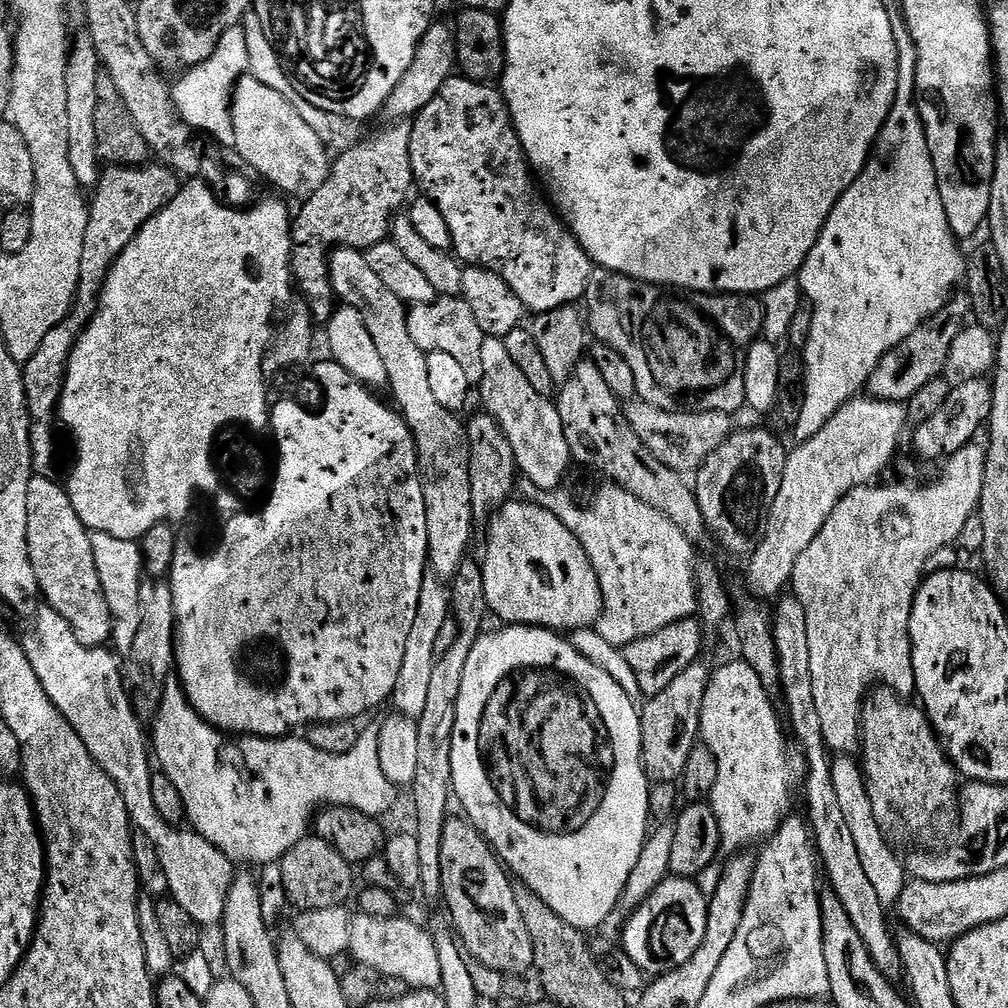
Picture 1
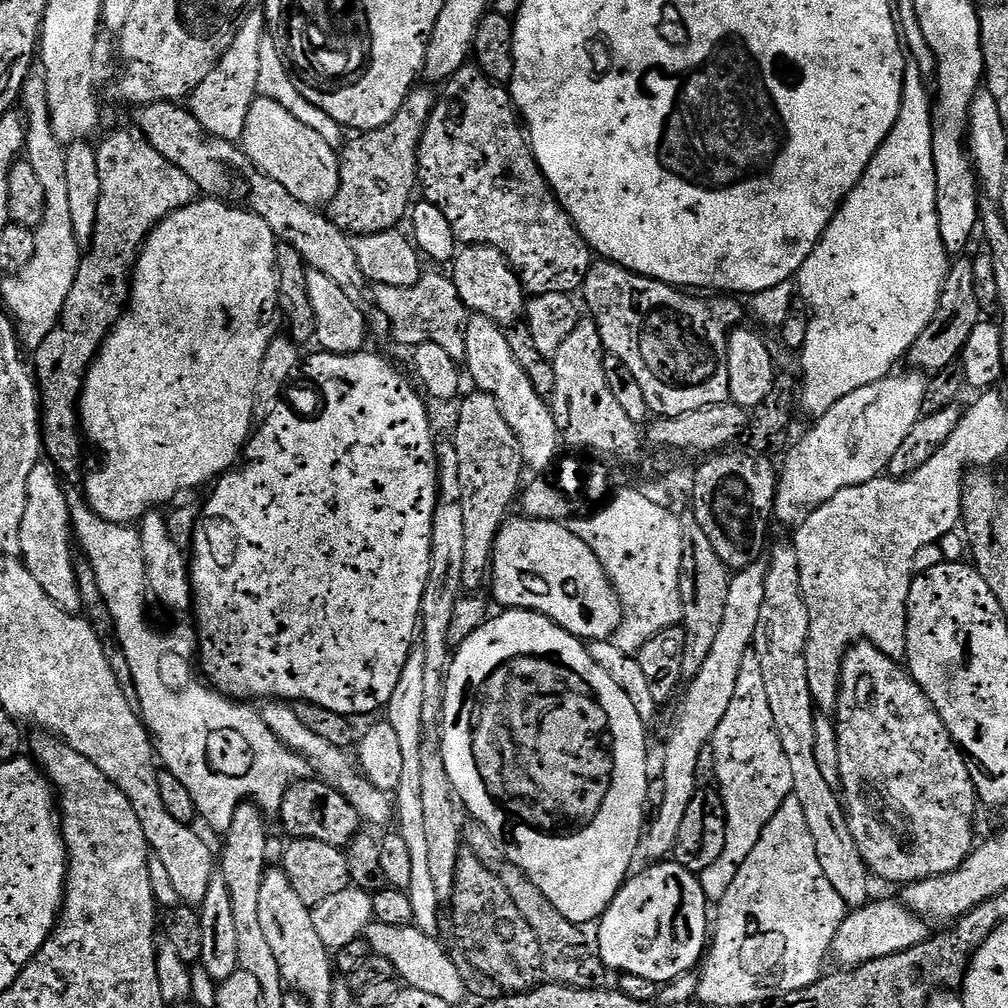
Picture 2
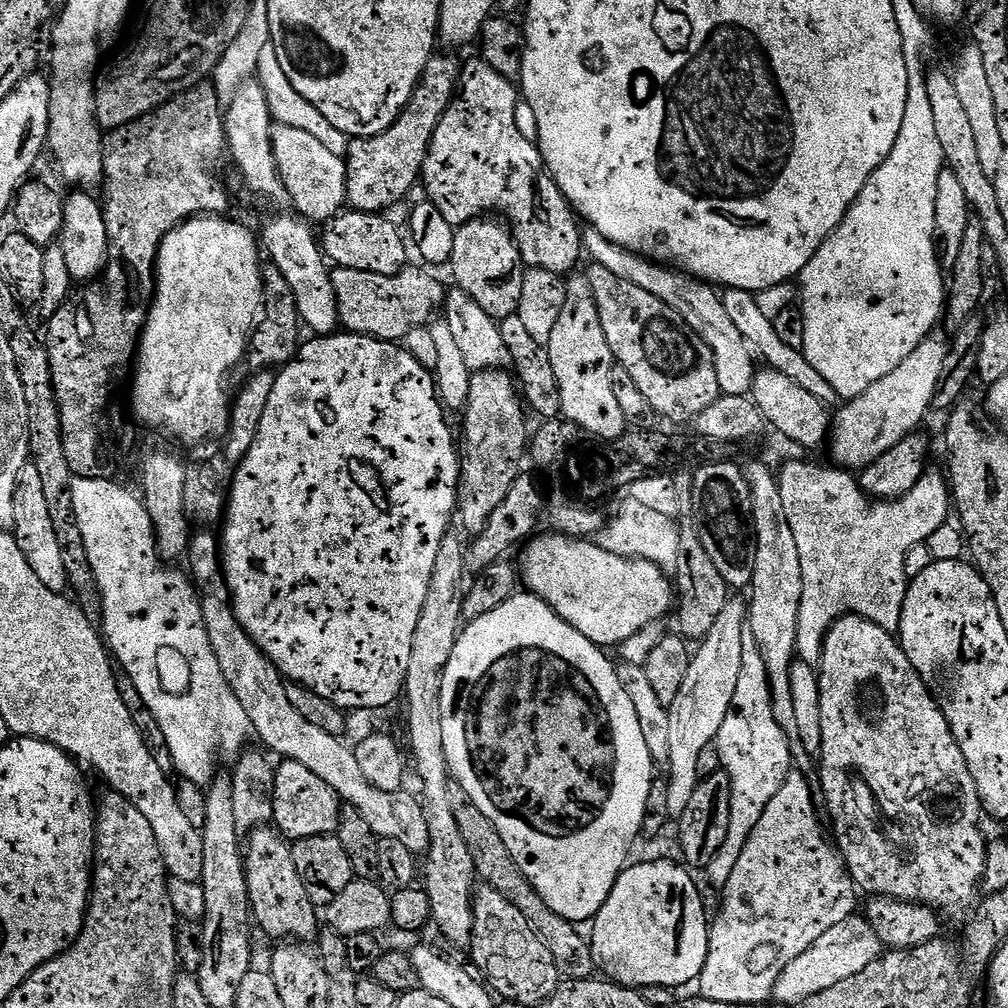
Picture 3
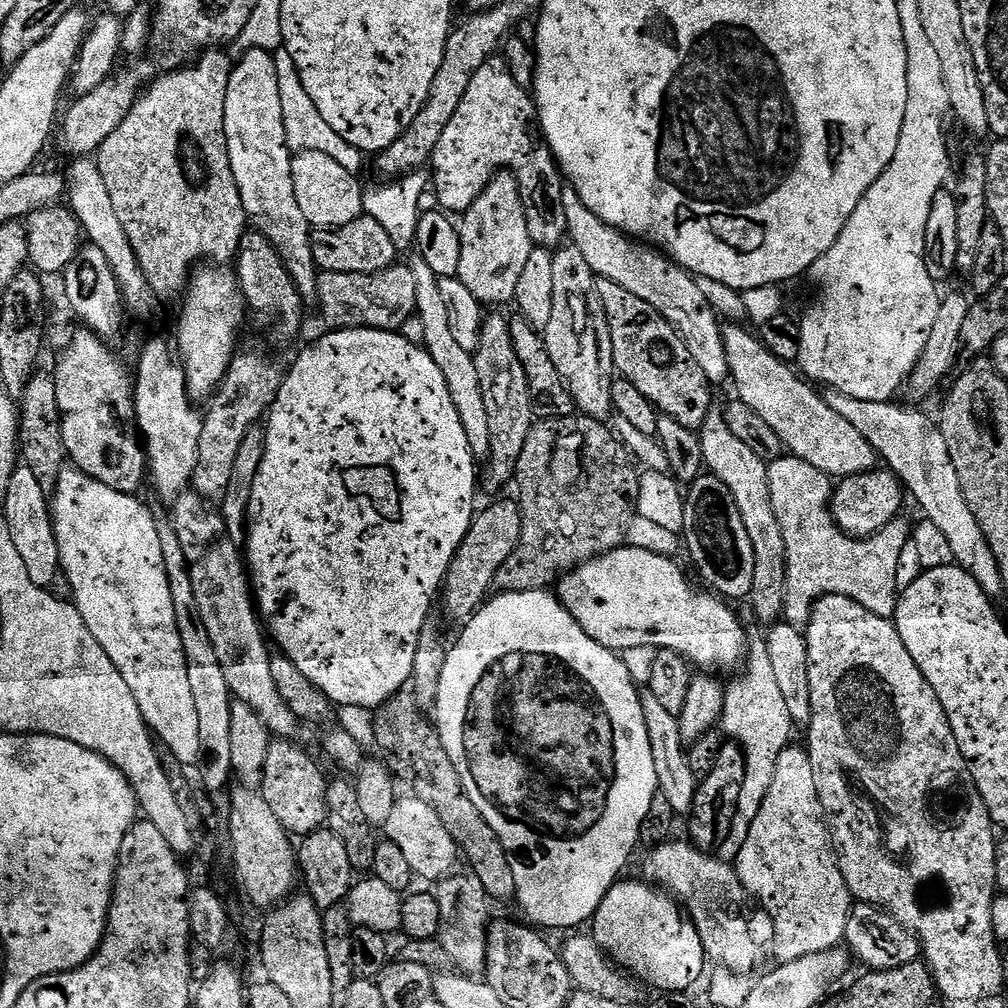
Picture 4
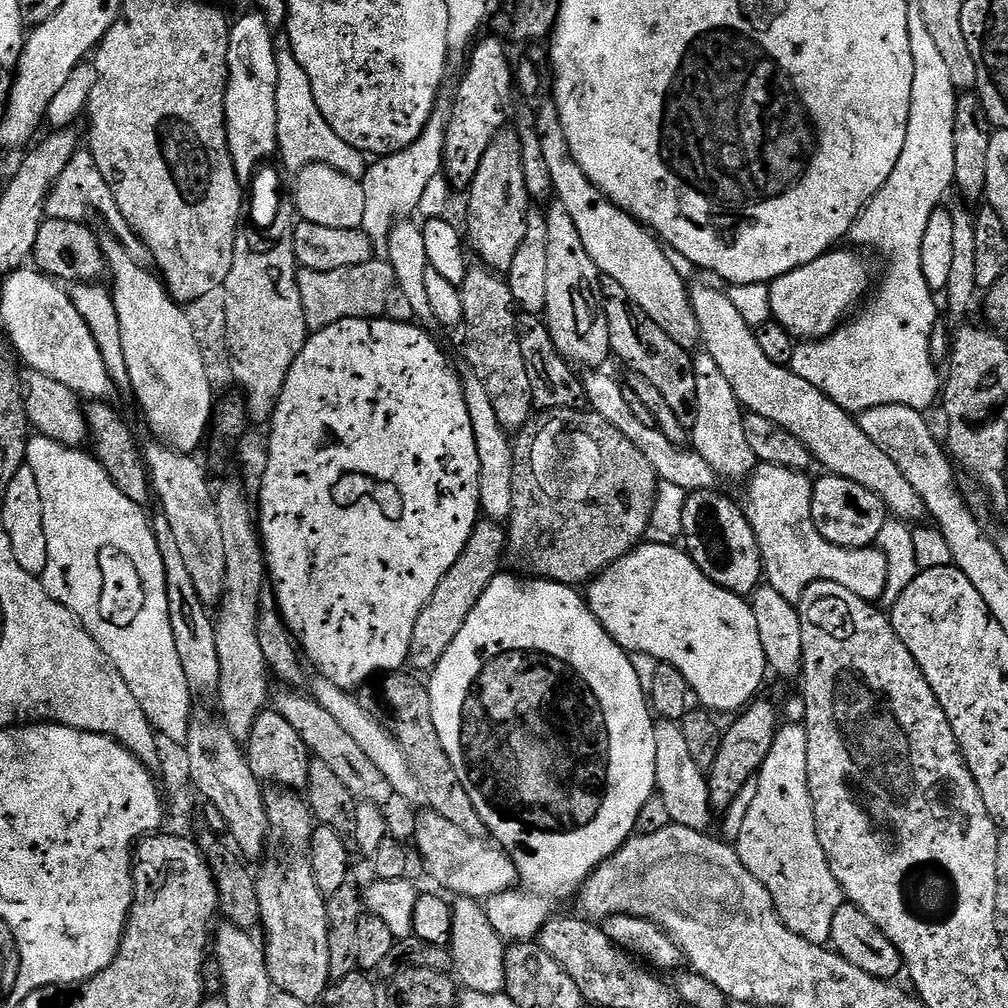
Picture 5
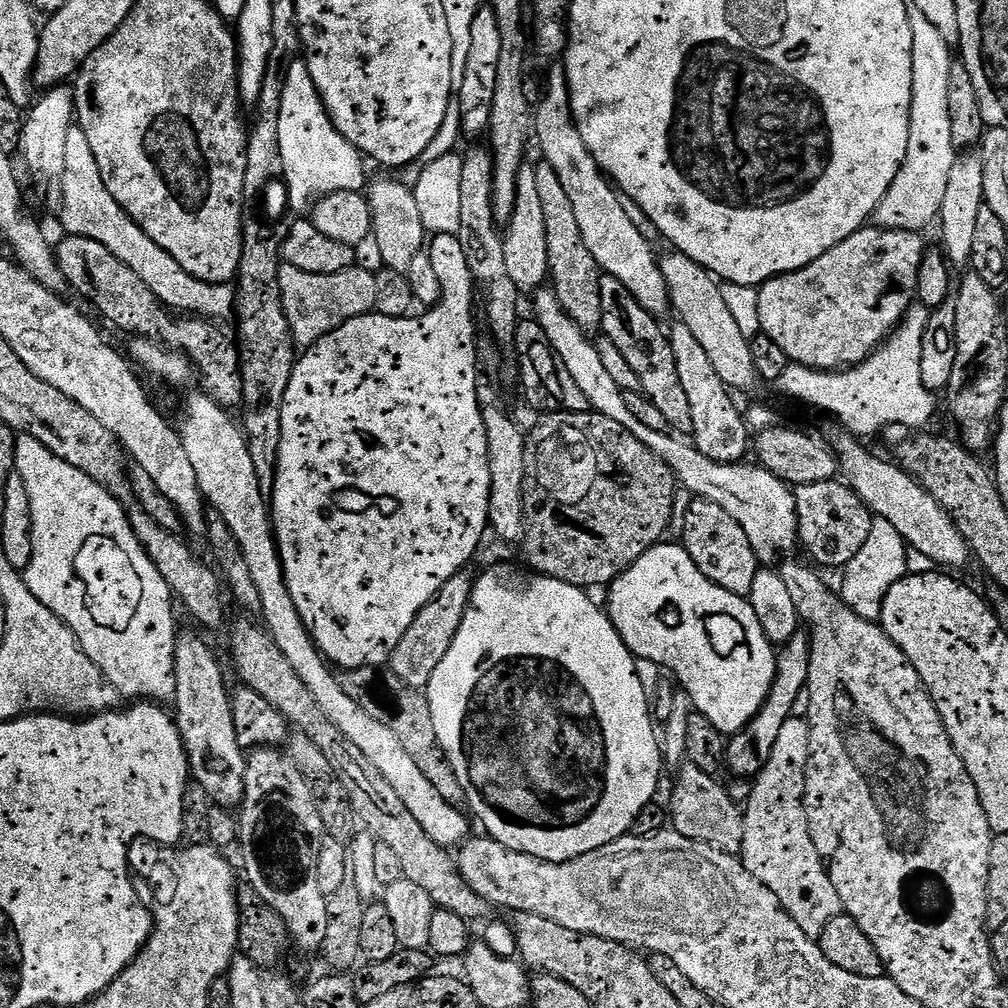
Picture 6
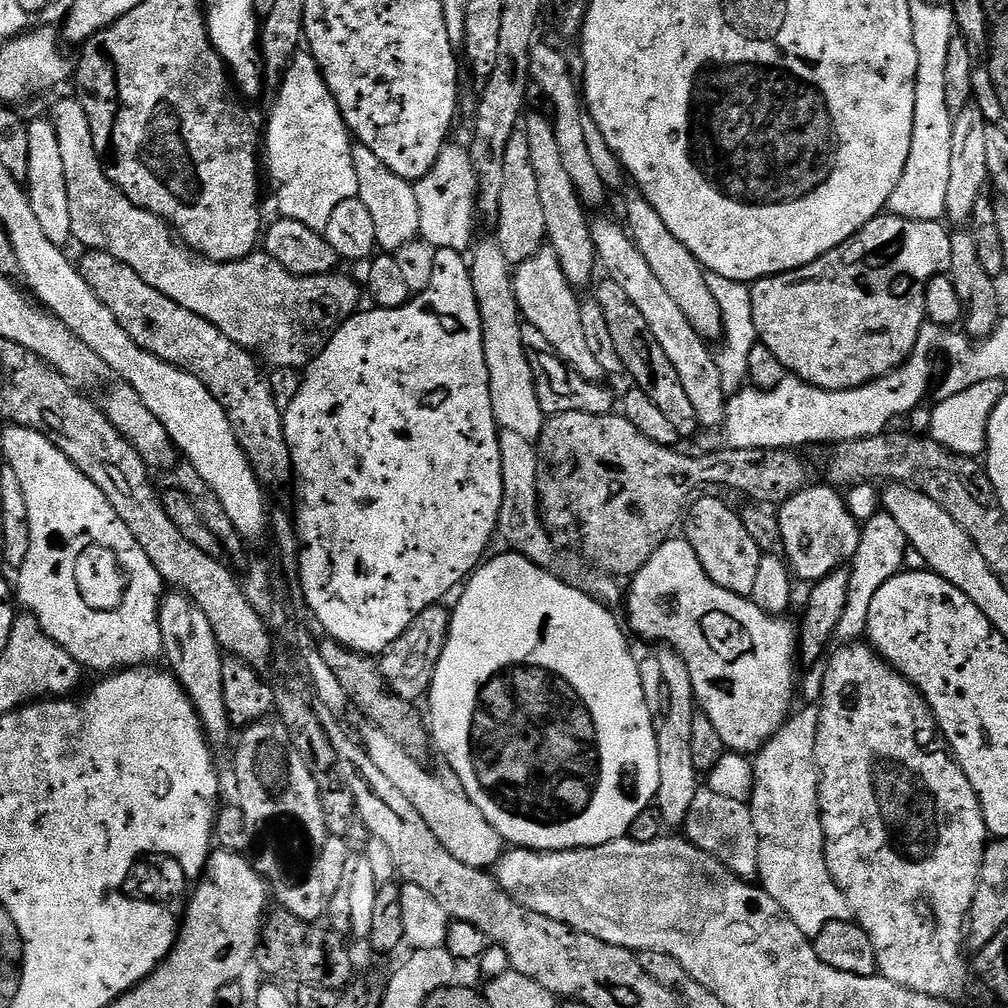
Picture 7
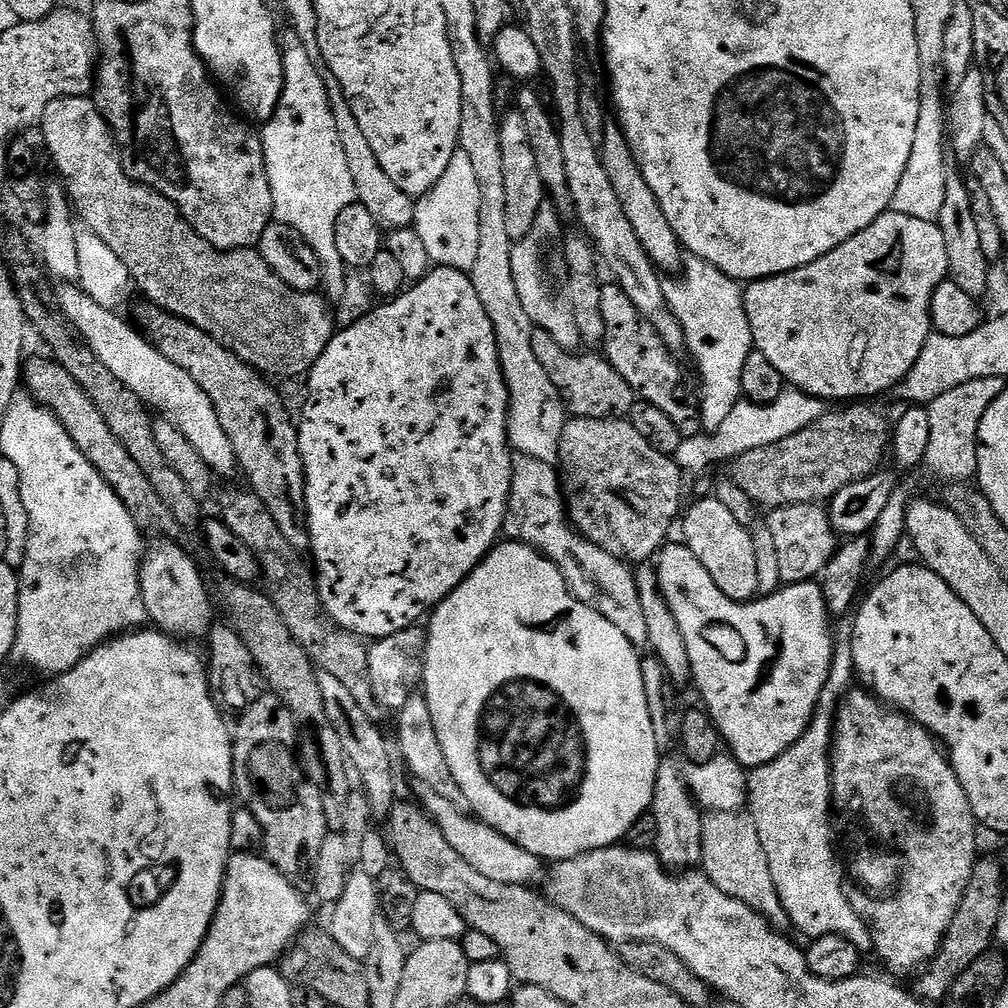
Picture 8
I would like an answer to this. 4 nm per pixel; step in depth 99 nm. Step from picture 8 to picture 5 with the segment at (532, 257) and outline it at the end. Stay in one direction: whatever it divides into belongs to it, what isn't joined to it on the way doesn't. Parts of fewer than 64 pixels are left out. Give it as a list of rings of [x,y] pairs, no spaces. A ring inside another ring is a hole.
[[[604,370],[585,371],[582,379],[587,407],[602,418],[606,418],[606,422],[610,422],[614,430],[622,430],[622,434],[626,434],[626,438],[630,438],[630,442],[634,442],[634,446],[638,446],[638,450],[646,454],[650,466],[654,466],[657,477],[663,483],[665,480],[666,483],[681,488],[681,493],[684,494],[717,487],[717,474],[708,465],[706,458],[702,458],[695,450],[689,450],[687,447],[676,447],[674,442],[670,442],[670,439],[666,438],[657,427],[642,426],[641,420],[630,411],[630,406],[626,406],[625,389],[621,381],[619,384],[614,377],[607,376]],[[757,463],[756,469],[746,481],[746,487],[748,487],[746,515],[760,547],[760,563],[763,575],[766,577],[767,587],[778,590],[778,594],[782,594],[782,598],[799,602],[806,586],[819,580],[829,580],[838,582],[838,586],[846,586],[846,590],[850,590],[850,594],[858,594],[858,598],[869,602],[879,601],[887,589],[886,558],[876,546],[839,548],[826,542],[826,538],[822,538],[822,534],[818,534],[812,517],[813,481],[807,480],[808,478],[805,473],[796,472],[793,468]]]

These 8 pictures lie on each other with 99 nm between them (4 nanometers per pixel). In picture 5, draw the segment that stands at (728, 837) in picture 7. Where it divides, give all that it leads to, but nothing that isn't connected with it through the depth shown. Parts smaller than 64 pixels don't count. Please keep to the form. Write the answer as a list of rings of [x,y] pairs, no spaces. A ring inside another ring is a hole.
[[[657,719],[654,730],[654,770],[656,771],[656,792],[666,802],[673,824],[686,826],[690,830],[708,832],[711,829],[714,809],[710,802],[708,777],[705,769],[690,758],[686,738],[682,738],[679,723],[674,720]]]

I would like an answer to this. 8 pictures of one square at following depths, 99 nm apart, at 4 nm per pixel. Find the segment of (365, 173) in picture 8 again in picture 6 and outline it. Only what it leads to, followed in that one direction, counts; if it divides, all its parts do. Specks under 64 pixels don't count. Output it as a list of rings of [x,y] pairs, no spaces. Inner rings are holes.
[[[376,180],[372,184],[371,181],[366,195],[372,208],[373,235],[380,260],[393,273],[404,274],[411,269],[414,258],[425,247],[426,233],[422,226],[422,214],[418,214],[415,191],[407,183],[399,182]]]

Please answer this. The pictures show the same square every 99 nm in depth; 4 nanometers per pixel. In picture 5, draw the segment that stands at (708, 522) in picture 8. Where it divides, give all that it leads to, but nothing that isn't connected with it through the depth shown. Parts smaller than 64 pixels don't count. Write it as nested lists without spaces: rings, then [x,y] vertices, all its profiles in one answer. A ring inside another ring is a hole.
[[[707,488],[701,492],[690,492],[683,497],[684,509],[680,512],[680,528],[684,531],[683,547],[692,561],[700,567],[700,573],[710,582],[730,590],[736,596],[751,597],[762,584],[762,565],[760,563],[760,547],[756,541],[754,530],[750,526],[745,509],[740,508],[728,496],[723,496],[716,488]]]

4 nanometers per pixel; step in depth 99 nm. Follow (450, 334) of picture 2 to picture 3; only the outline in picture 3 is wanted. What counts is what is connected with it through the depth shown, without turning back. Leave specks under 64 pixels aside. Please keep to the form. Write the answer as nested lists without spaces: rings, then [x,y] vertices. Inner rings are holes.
[[[409,266],[393,276],[338,267],[333,267],[331,273],[343,327],[357,336],[403,341],[415,328],[425,327],[437,315],[436,307],[439,304],[441,307],[446,300],[446,288],[430,273],[419,272],[415,266]]]

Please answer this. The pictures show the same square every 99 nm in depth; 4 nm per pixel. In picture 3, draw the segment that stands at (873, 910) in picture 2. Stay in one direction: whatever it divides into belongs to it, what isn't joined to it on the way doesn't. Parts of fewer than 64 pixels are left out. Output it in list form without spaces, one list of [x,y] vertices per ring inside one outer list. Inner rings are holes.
[[[853,914],[846,922],[838,922],[838,926],[830,926],[822,938],[806,950],[798,958],[792,960],[776,983],[774,1000],[780,1004],[798,1006],[806,998],[814,994],[822,994],[822,990],[830,990],[830,986],[838,986],[846,978],[854,978],[854,974],[862,974],[870,962],[874,962],[882,954],[882,945],[878,934],[870,926],[863,915]]]

